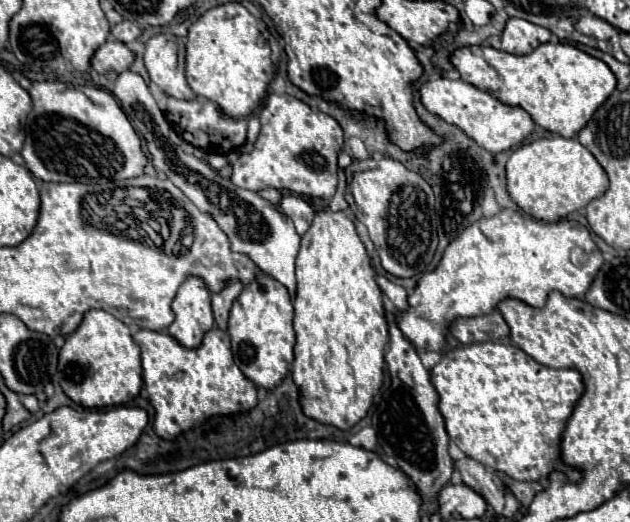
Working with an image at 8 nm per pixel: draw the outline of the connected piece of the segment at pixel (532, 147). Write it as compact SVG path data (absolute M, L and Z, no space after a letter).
M539 138L513 150L507 160L507 190L515 204L529 216L543 222L557 222L563 216L585 208L609 186L607 174L595 156L576 138Z

